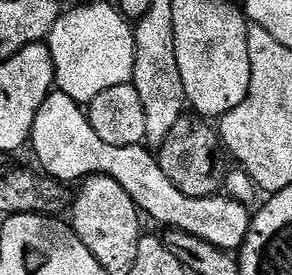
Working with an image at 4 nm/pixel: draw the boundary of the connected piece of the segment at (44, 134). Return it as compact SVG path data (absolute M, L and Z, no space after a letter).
M60 90L50 92L43 106L39 106L35 126L31 126L29 144L44 175L62 182L84 182L90 176L115 178L115 182L131 194L138 209L155 223L166 224L166 229L195 234L195 238L203 238L203 242L211 242L211 246L219 246L224 252L231 253L240 250L247 238L251 208L226 194L207 198L191 198L183 194L175 182L163 174L163 166L148 147L139 144L111 146L103 142L91 127L88 111Z

